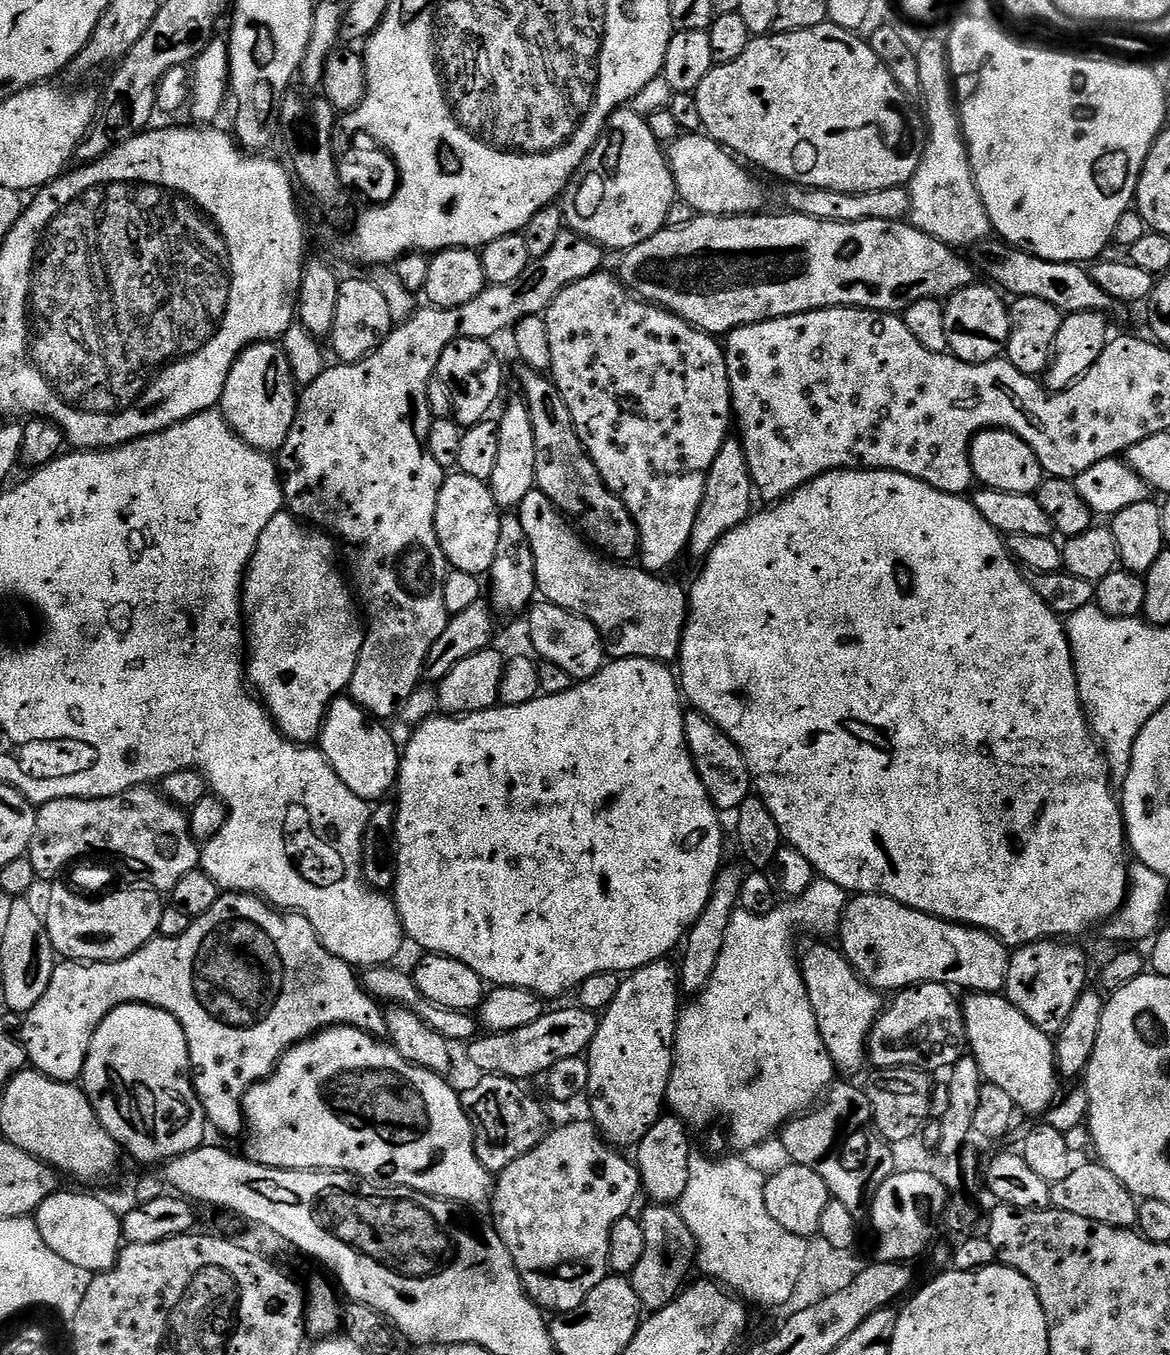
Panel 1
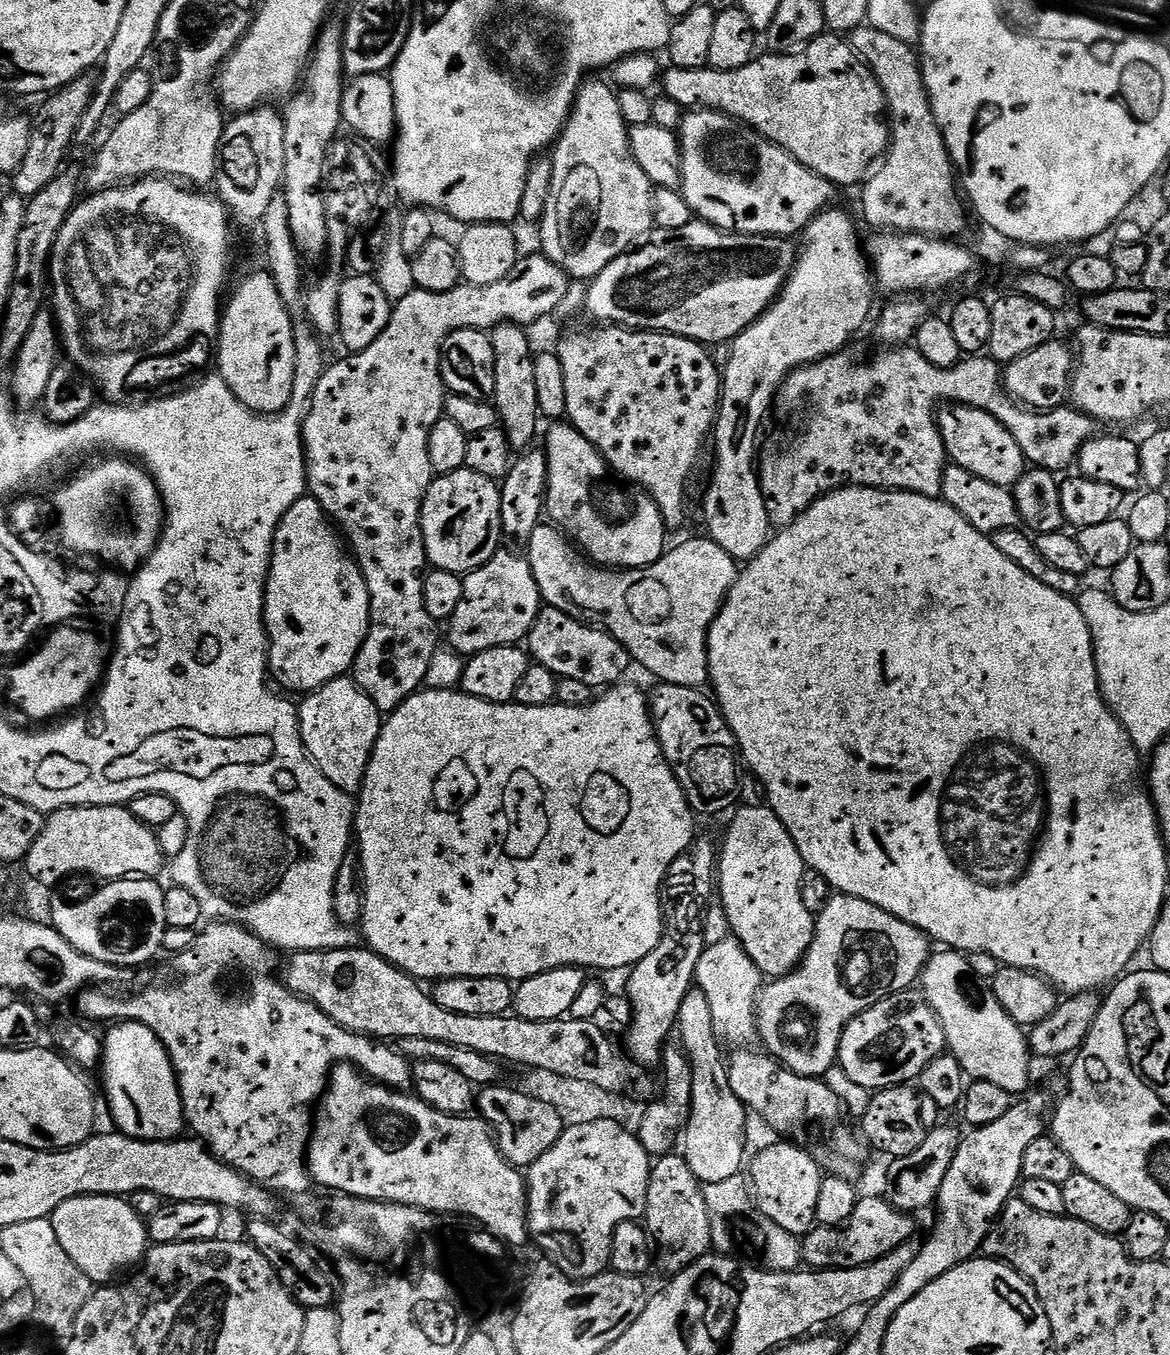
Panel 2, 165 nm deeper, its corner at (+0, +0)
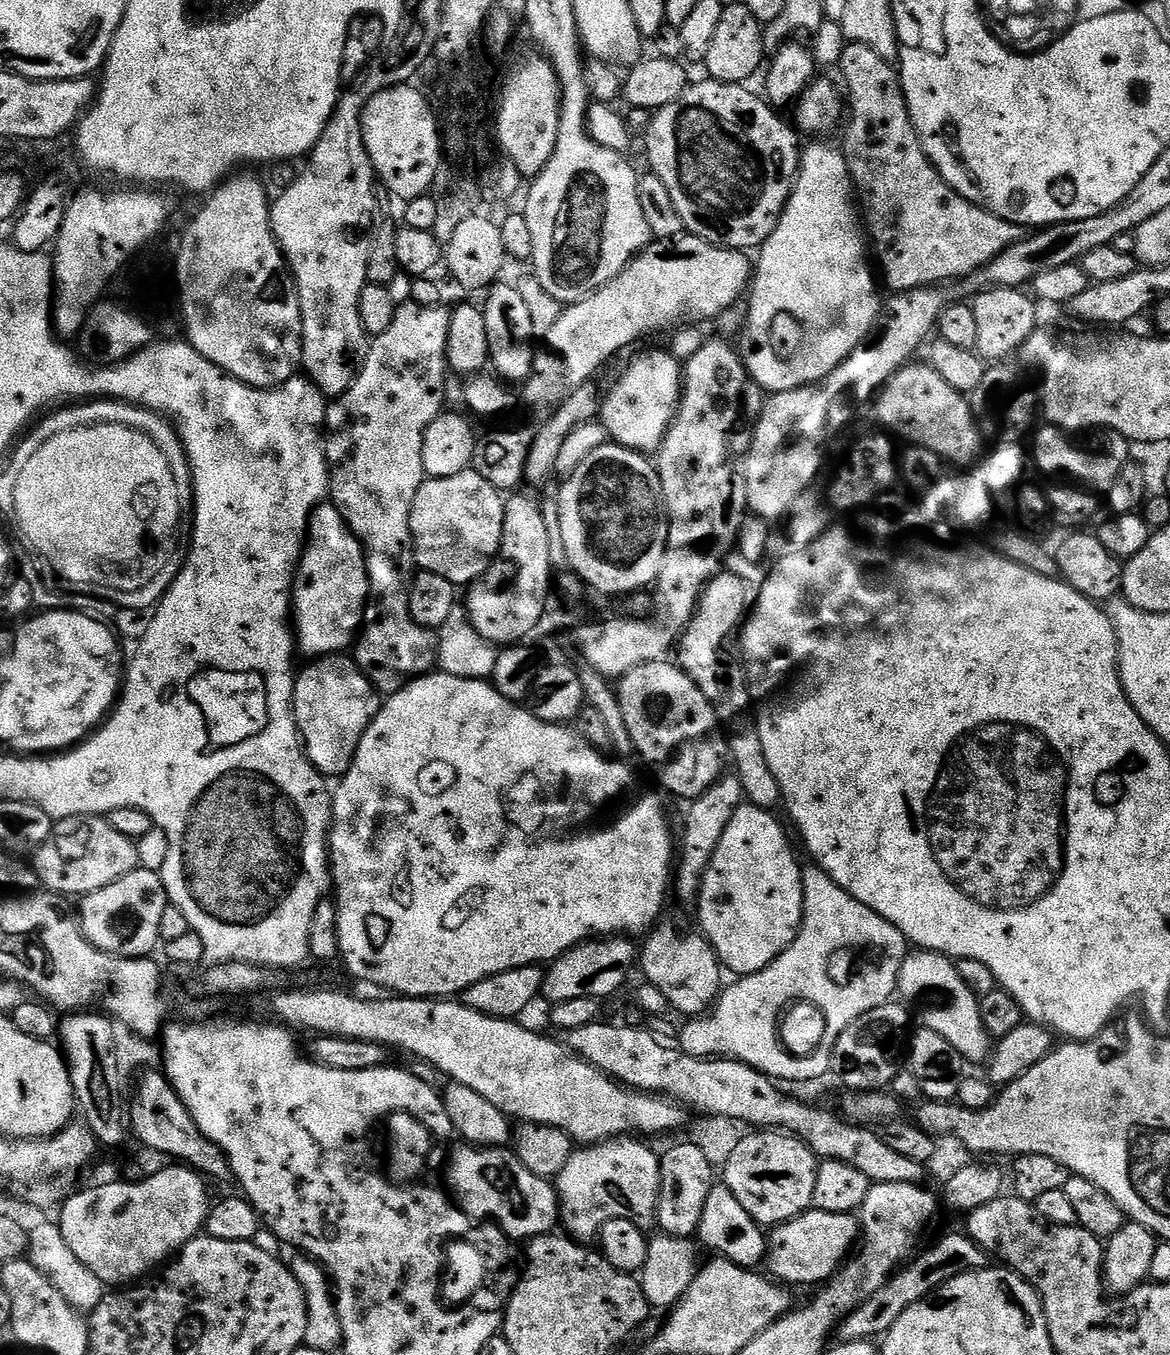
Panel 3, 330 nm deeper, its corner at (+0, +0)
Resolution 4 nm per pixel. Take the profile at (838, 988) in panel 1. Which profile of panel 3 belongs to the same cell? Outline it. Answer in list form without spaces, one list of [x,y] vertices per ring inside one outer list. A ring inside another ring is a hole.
[[[747,802],[741,804],[734,818],[730,818],[730,826],[726,826],[726,834],[722,834],[722,842],[718,850],[714,850],[700,886],[699,931],[712,945],[721,965],[729,973],[736,972],[737,977],[749,976],[770,966],[770,962],[774,962],[774,958],[781,956],[790,942],[794,942],[804,917],[804,891],[800,877],[802,864],[796,861],[783,826],[772,815],[769,809]]]

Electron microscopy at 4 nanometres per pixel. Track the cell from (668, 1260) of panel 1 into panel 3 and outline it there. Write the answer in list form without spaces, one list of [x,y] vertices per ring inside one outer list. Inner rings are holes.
[[[695,1142],[676,1144],[660,1156],[660,1193],[656,1203],[656,1222],[665,1236],[692,1238],[700,1231],[706,1198],[714,1183],[714,1166]]]

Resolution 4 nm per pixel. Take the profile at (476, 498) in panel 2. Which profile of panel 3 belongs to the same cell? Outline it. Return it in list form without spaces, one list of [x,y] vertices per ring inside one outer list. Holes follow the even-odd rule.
[[[471,470],[450,478],[425,479],[410,514],[415,567],[439,574],[451,584],[471,586],[491,566],[500,549],[504,502],[500,489]]]

